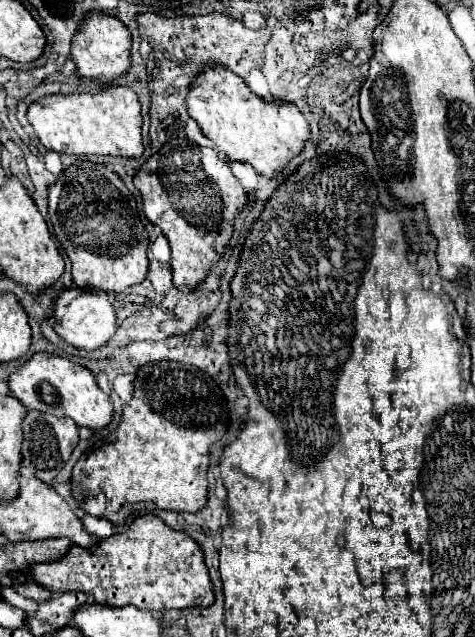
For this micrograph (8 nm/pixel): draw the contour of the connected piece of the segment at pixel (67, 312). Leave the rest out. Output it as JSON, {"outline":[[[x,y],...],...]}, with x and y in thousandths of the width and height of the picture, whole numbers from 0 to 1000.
{"outline":[[[162,449],[128,455],[128,462],[112,474],[112,518],[149,543],[166,546],[208,546],[217,543],[242,521],[242,490],[221,458],[183,458]]]}

